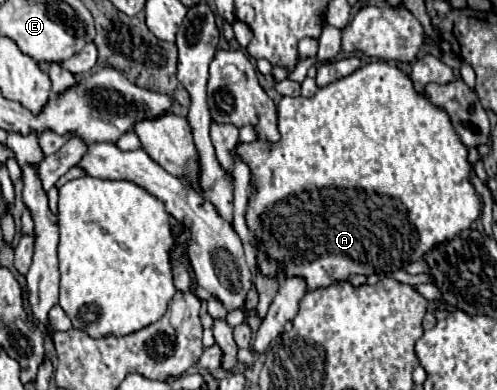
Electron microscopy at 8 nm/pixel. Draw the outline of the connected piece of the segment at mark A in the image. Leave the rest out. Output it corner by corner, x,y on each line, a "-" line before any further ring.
373,61
353,75
347,75
335,83
329,83
327,87
321,87
313,97
283,97
277,105
277,125
281,133
279,143
245,143
235,147
235,155
241,155
249,167
253,181
257,185
255,193
249,197
247,207
247,225
267,247
267,255
275,255
275,259
283,259
285,277
291,275
303,275
307,279
307,285
311,289
327,287
337,281
345,281
349,275
371,275
371,273
387,273
403,269
411,261
419,261
435,243
443,243
443,239
451,239
451,235
459,235
459,231
469,229
471,223
481,215
481,199
479,193
473,187
471,175
473,175
473,163
467,159
467,147
461,143
451,117
445,109
431,103
431,99
425,93
419,93
409,79
407,73
403,73
397,65
391,65
387,61

